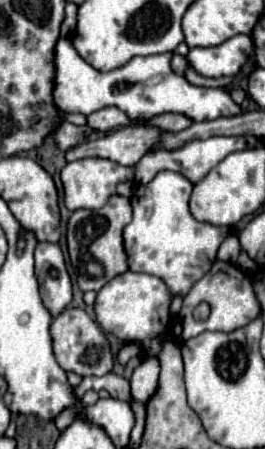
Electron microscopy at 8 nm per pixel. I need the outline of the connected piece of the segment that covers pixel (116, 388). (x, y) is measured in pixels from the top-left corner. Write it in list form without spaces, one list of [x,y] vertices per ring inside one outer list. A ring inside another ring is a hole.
[[[105,374],[105,376],[89,376],[83,378],[83,382],[77,386],[77,394],[83,396],[87,390],[106,390],[110,396],[119,400],[129,401],[131,389],[129,380],[116,374]]]

